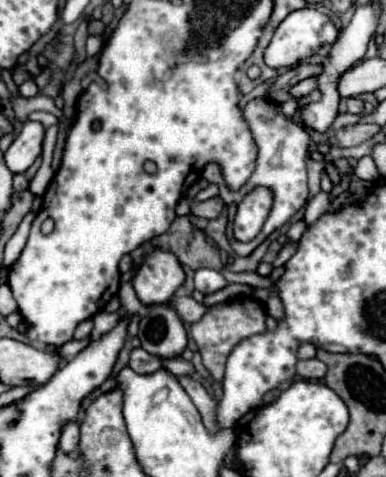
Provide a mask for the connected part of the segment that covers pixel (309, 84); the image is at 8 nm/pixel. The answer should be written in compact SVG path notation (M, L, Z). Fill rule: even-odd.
M312 76L312 78L306 78L306 80L298 82L298 84L296 84L296 86L290 90L290 94L292 94L294 98L300 98L300 96L310 94L314 88L316 88L316 78Z

